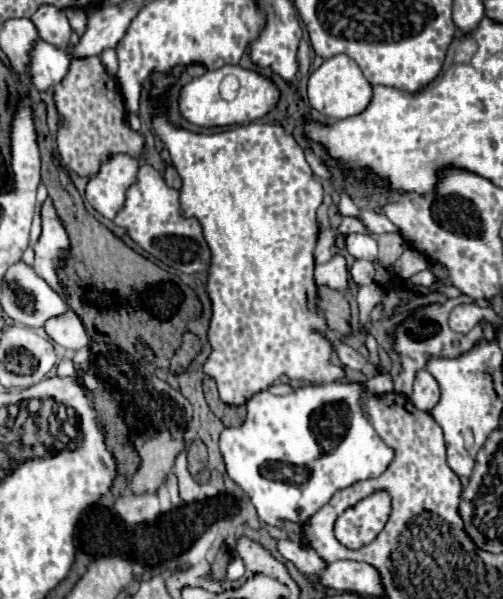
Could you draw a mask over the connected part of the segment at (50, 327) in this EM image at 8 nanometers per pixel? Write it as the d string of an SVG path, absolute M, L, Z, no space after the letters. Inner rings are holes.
M73 312L67 316L61 316L61 318L49 320L45 324L45 330L57 344L61 344L63 348L69 348L69 350L79 350L89 344L89 336L87 336L81 320Z

